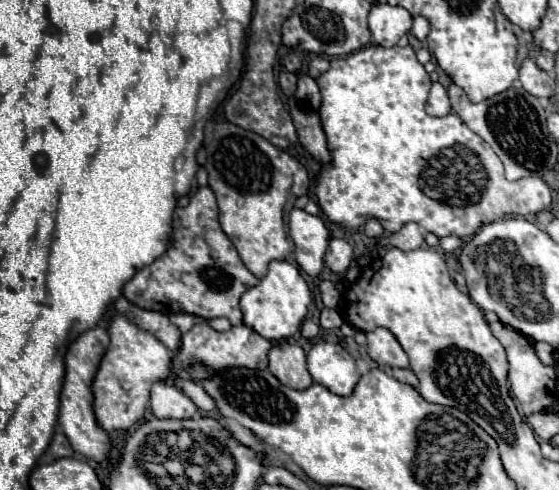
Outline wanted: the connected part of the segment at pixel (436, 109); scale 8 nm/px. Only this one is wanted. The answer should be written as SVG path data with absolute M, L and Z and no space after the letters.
M433 83L431 91L429 91L425 111L433 117L443 117L443 115L451 113L451 103L449 103L449 97L447 97L447 89L441 83Z

